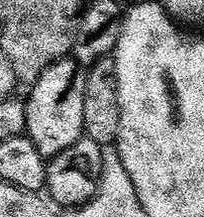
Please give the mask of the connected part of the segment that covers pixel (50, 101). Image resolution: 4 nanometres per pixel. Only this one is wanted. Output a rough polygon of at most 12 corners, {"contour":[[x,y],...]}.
{"contour":[[58,60],[25,97],[26,131],[47,158],[83,139],[77,60]]}

